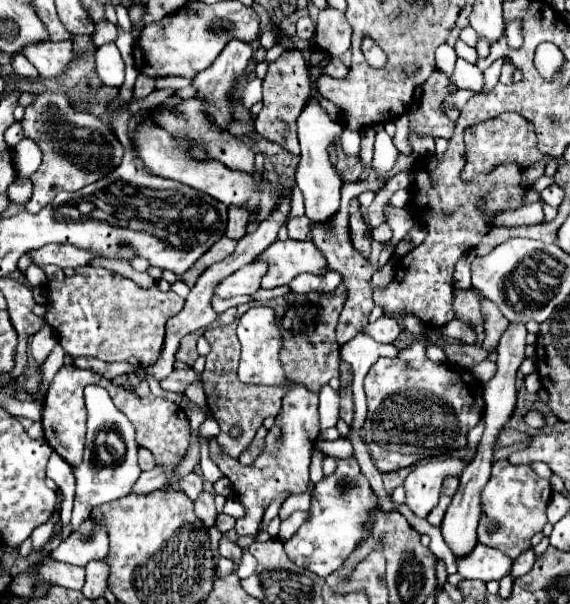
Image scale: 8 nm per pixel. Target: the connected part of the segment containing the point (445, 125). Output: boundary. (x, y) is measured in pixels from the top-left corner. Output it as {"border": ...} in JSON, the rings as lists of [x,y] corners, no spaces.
{"border":[[[433,71],[425,81],[423,97],[417,105],[417,111],[409,111],[409,125],[413,131],[425,131],[435,138],[451,139],[455,122],[451,121],[442,110],[443,99],[447,95],[449,77],[443,71]]]}

